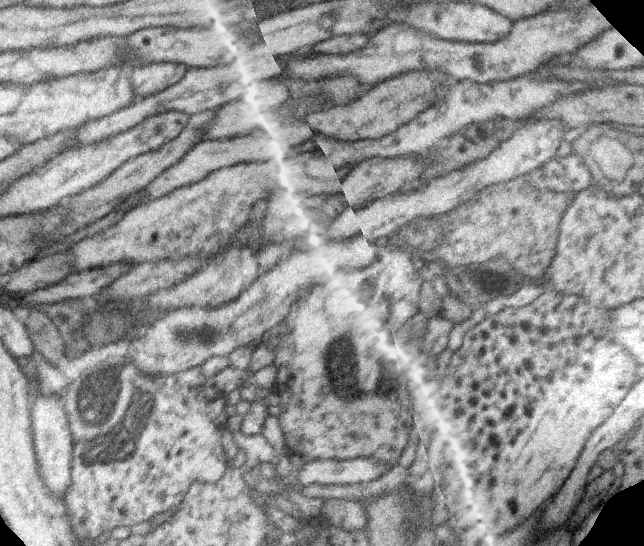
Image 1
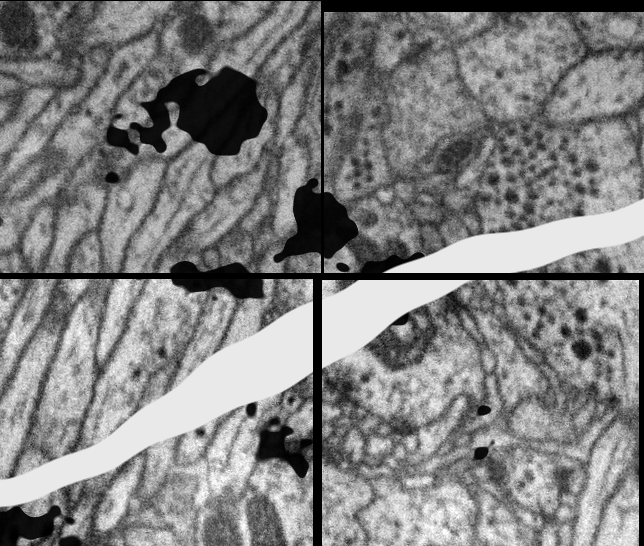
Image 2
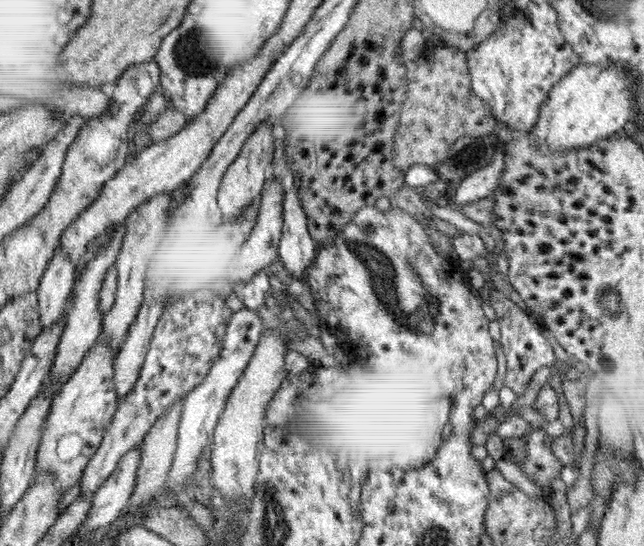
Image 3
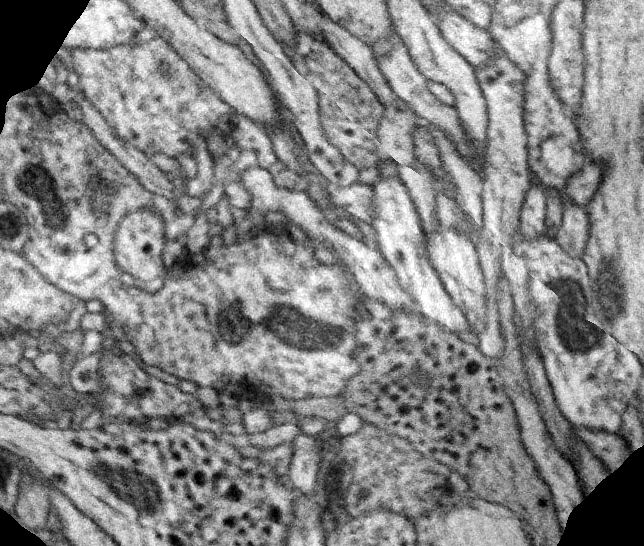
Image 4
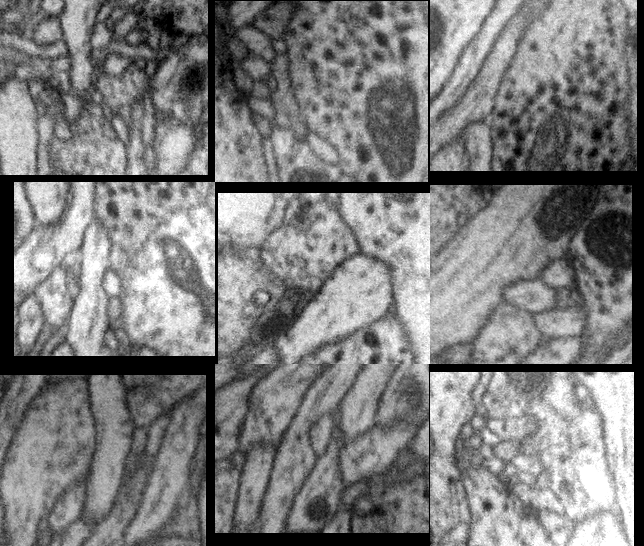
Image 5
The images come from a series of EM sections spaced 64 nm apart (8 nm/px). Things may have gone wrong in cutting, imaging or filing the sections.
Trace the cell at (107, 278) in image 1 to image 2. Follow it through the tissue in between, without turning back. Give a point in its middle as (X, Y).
(110, 514)

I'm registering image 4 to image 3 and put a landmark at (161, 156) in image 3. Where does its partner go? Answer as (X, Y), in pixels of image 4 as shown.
(511, 203)

